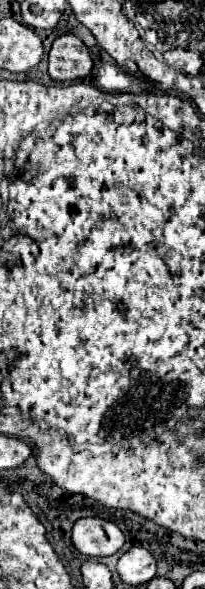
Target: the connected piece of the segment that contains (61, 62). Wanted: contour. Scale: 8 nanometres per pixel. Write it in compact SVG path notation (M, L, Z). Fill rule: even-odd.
M71 34L59 36L49 52L49 76L57 82L73 82L89 76L93 60L85 44Z

